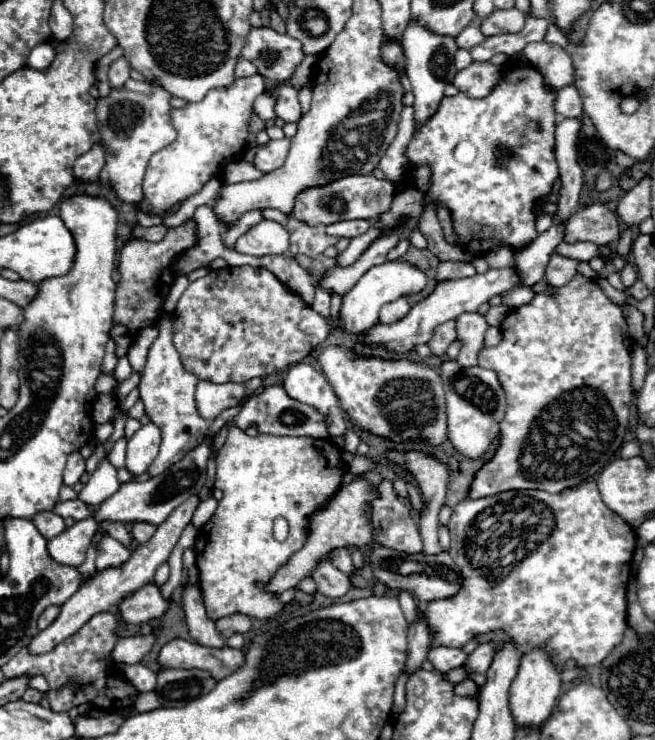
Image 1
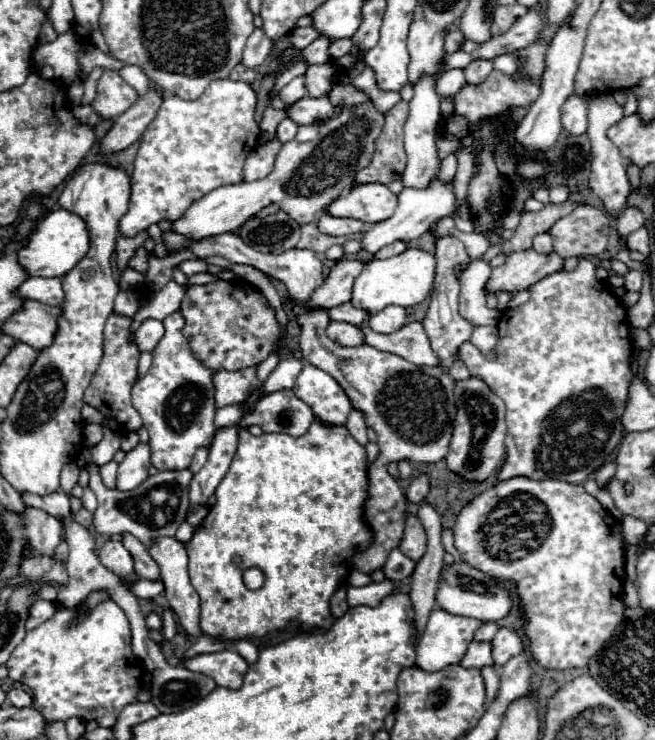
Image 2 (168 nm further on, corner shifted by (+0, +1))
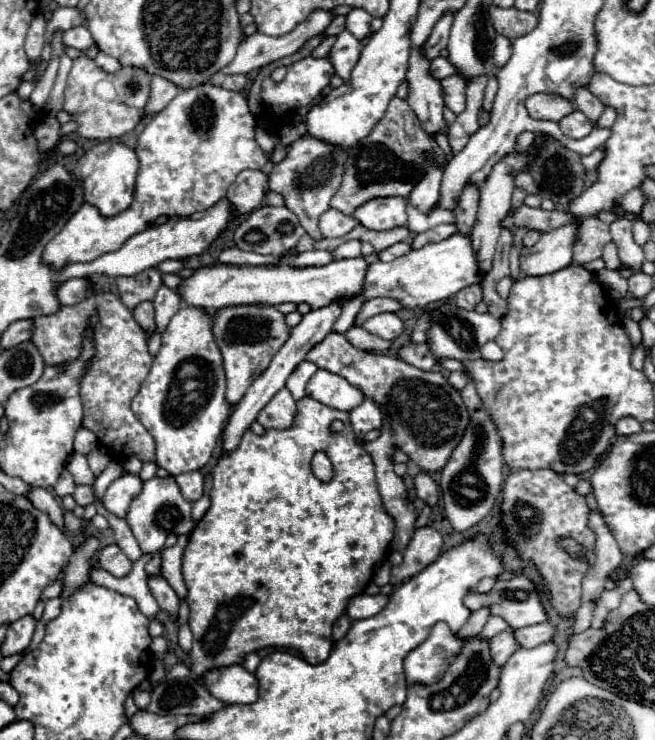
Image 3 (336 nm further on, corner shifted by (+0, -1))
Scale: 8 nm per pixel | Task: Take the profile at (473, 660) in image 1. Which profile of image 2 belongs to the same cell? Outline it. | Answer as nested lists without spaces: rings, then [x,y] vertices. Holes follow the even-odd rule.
[[[499,628],[493,638],[493,660],[497,666],[503,666],[509,658],[523,650],[523,638],[513,628]]]

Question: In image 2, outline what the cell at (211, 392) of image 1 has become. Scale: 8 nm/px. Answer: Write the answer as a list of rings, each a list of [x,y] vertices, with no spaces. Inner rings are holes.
[[[249,366],[247,370],[237,370],[237,372],[219,370],[219,372],[215,372],[213,382],[215,382],[215,404],[217,404],[217,408],[229,406],[229,404],[239,404],[259,384],[257,366]]]

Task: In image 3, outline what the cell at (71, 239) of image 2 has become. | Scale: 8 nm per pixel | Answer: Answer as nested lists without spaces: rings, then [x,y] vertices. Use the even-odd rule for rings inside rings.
[[[201,84],[189,90],[181,90],[163,112],[155,114],[147,122],[145,130],[139,134],[135,148],[139,158],[139,174],[131,206],[119,216],[101,218],[95,206],[83,204],[67,220],[61,232],[55,234],[53,240],[47,244],[47,248],[43,250],[43,264],[59,272],[59,268],[65,268],[67,264],[91,262],[95,260],[95,256],[101,256],[103,252],[113,252],[115,248],[121,248],[131,236],[143,232],[145,224],[153,222],[157,216],[189,216],[193,212],[211,208],[219,198],[227,194],[227,188],[235,182],[241,170],[263,168],[265,154],[255,142],[255,130],[257,130],[255,116],[249,112],[247,98],[241,92],[225,90],[213,84]]]

